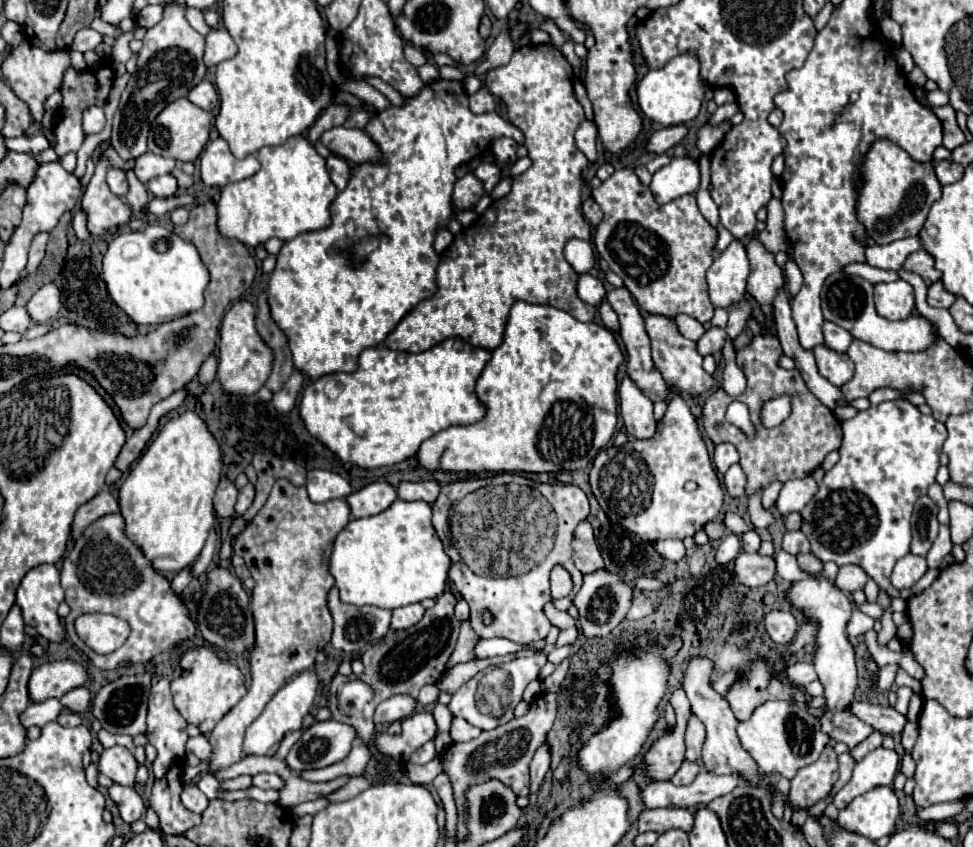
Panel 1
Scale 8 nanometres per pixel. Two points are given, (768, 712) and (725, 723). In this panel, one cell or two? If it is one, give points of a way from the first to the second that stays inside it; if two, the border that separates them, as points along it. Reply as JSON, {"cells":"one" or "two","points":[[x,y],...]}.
{"cells":"two","points":[[740,722],[737,727],[740,744],[751,754],[751,757],[763,773],[771,774],[775,777]]}

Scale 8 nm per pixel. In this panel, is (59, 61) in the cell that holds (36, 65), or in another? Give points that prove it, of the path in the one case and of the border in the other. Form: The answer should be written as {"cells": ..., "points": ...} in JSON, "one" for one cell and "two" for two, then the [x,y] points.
{"cells":"one","points":[[47,68]]}

